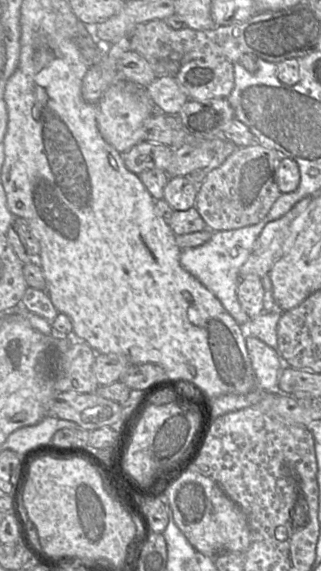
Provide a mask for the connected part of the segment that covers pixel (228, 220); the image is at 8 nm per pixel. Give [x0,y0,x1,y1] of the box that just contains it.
[195,145,283,232]

